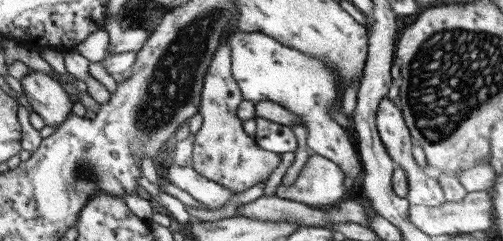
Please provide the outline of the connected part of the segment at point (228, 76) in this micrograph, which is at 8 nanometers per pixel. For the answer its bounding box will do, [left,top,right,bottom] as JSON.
[191,44,283,193]

